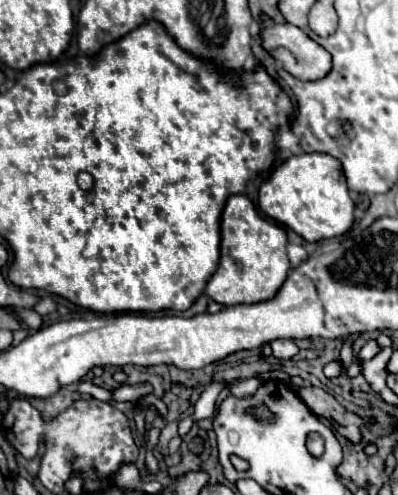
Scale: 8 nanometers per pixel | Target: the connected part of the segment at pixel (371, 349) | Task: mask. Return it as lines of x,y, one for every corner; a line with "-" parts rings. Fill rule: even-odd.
369,339
367,343
365,343
365,347
359,351
359,359
371,359
371,357
375,357
377,353
381,351
381,347
379,347
379,343
377,343
377,339

